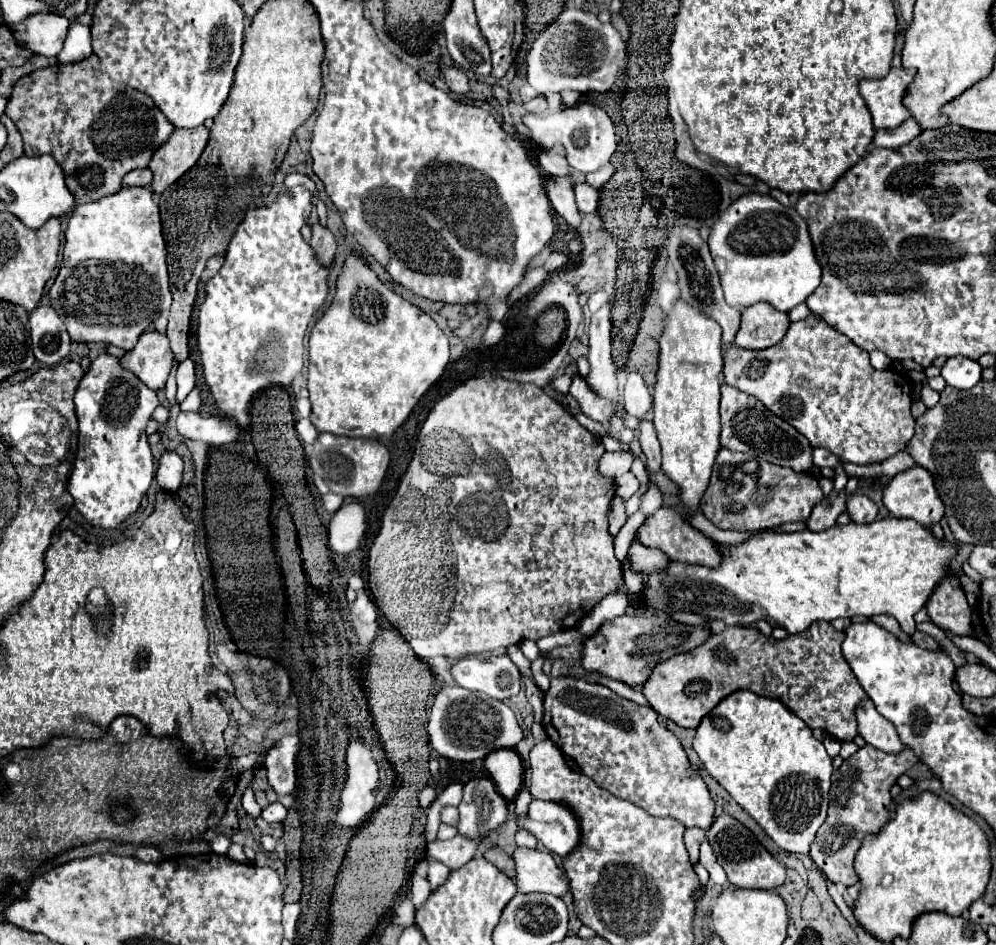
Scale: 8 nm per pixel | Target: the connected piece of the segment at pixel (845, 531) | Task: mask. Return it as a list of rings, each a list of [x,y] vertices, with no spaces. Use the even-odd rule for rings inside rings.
[[[885,517],[869,525],[835,525],[825,531],[799,531],[799,533],[777,533],[761,531],[749,539],[725,545],[717,543],[721,553],[719,567],[701,567],[671,561],[663,571],[647,575],[643,589],[641,613],[665,615],[671,613],[699,613],[705,619],[721,619],[725,625],[755,627],[759,619],[771,623],[771,627],[783,627],[789,635],[803,633],[815,621],[833,621],[837,617],[853,615],[893,615],[903,631],[912,636],[915,633],[913,615],[925,605],[935,585],[945,577],[945,567],[955,555],[955,545],[937,541],[925,527],[913,519]]]

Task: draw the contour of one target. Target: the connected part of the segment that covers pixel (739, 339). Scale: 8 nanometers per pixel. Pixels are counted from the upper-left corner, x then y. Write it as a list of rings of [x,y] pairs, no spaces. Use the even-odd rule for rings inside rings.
[[[767,303],[743,309],[741,327],[735,335],[735,345],[741,349],[765,349],[777,345],[789,329],[787,313],[775,311]]]

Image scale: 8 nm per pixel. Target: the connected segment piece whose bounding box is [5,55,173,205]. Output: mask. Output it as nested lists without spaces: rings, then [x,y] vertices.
[[[95,55],[69,65],[45,67],[19,79],[9,97],[5,115],[15,123],[23,137],[25,155],[35,157],[47,153],[59,163],[65,175],[67,189],[71,191],[71,195],[75,195],[75,205],[115,195],[115,191],[121,189],[121,179],[125,177],[125,173],[133,169],[145,169],[151,155],[173,133],[171,123],[153,105],[153,101],[143,93],[139,97],[139,91],[131,87],[111,81],[99,69],[99,59]]]

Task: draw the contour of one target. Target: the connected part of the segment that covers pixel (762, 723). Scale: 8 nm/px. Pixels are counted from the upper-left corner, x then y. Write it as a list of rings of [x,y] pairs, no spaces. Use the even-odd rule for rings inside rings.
[[[747,689],[731,693],[701,719],[693,749],[717,783],[729,791],[729,795],[767,831],[767,835],[781,849],[789,853],[809,853],[809,845],[827,817],[833,763],[823,743],[813,737],[811,729],[793,711],[789,711],[781,701],[755,695]]]

